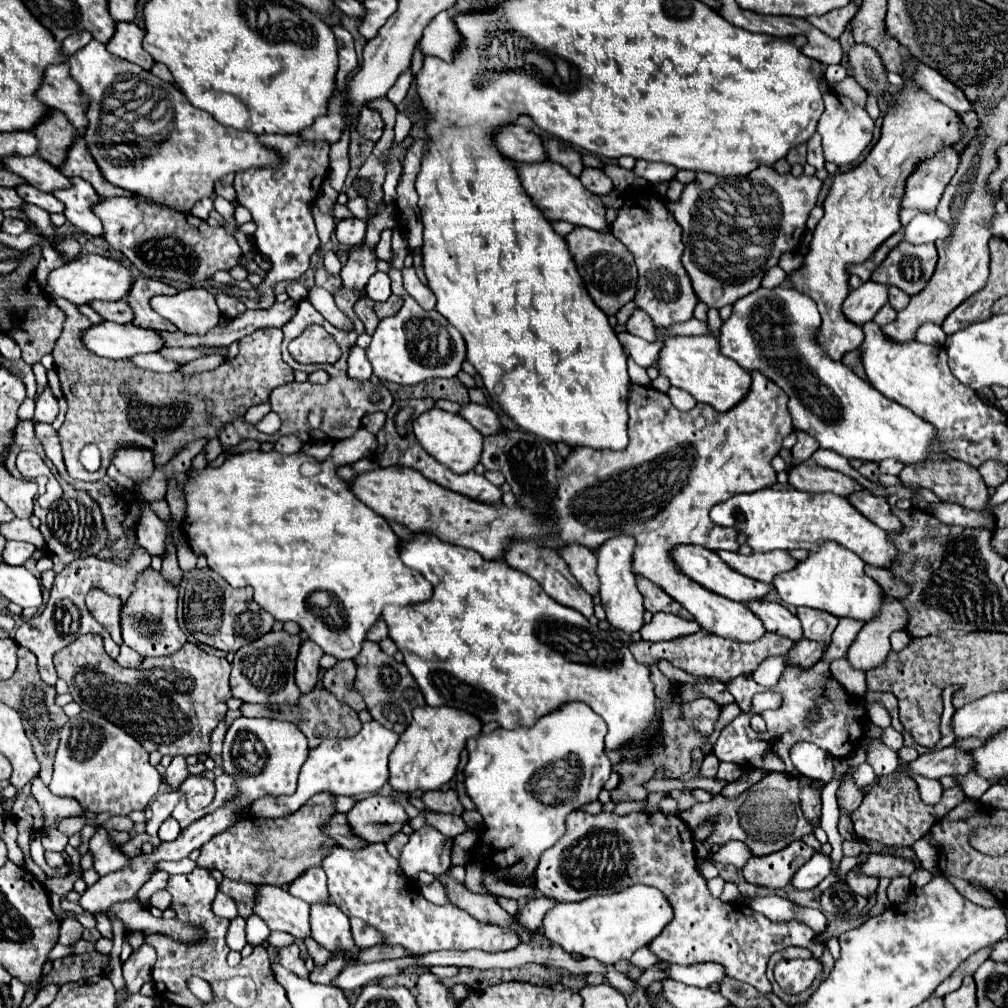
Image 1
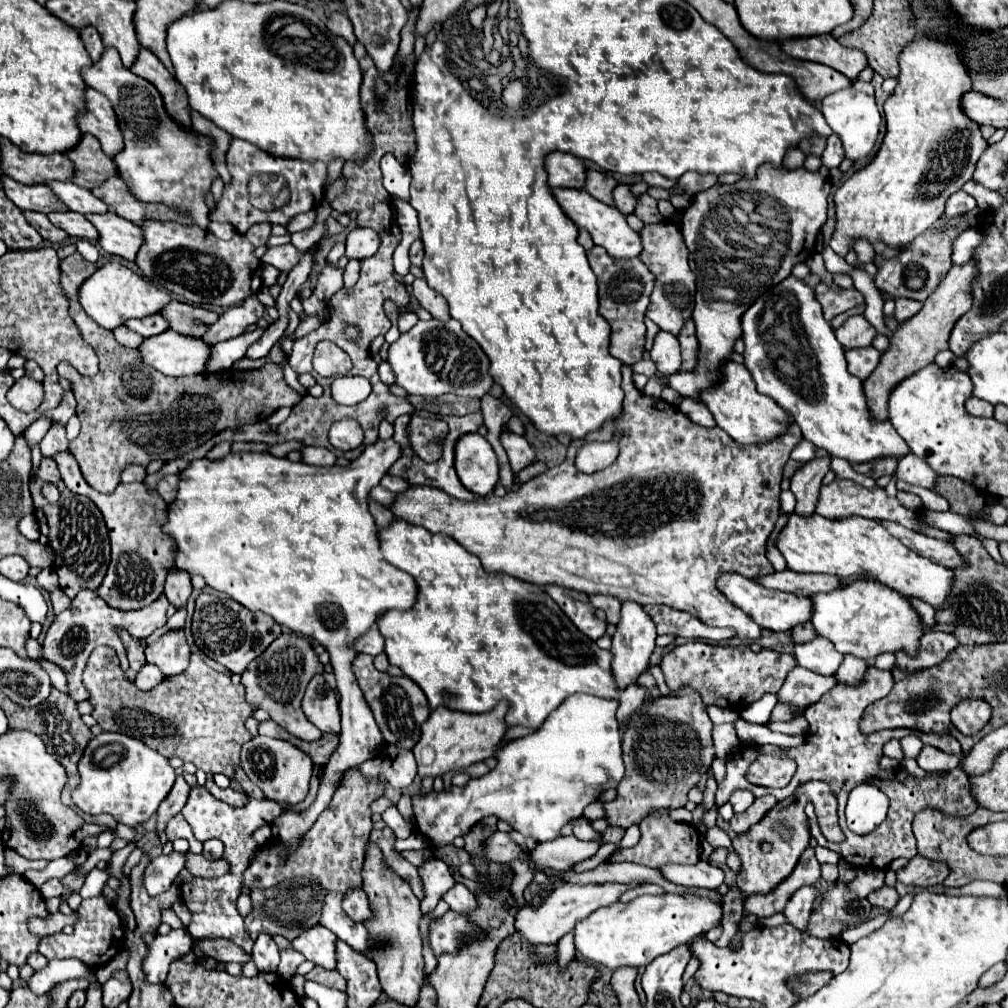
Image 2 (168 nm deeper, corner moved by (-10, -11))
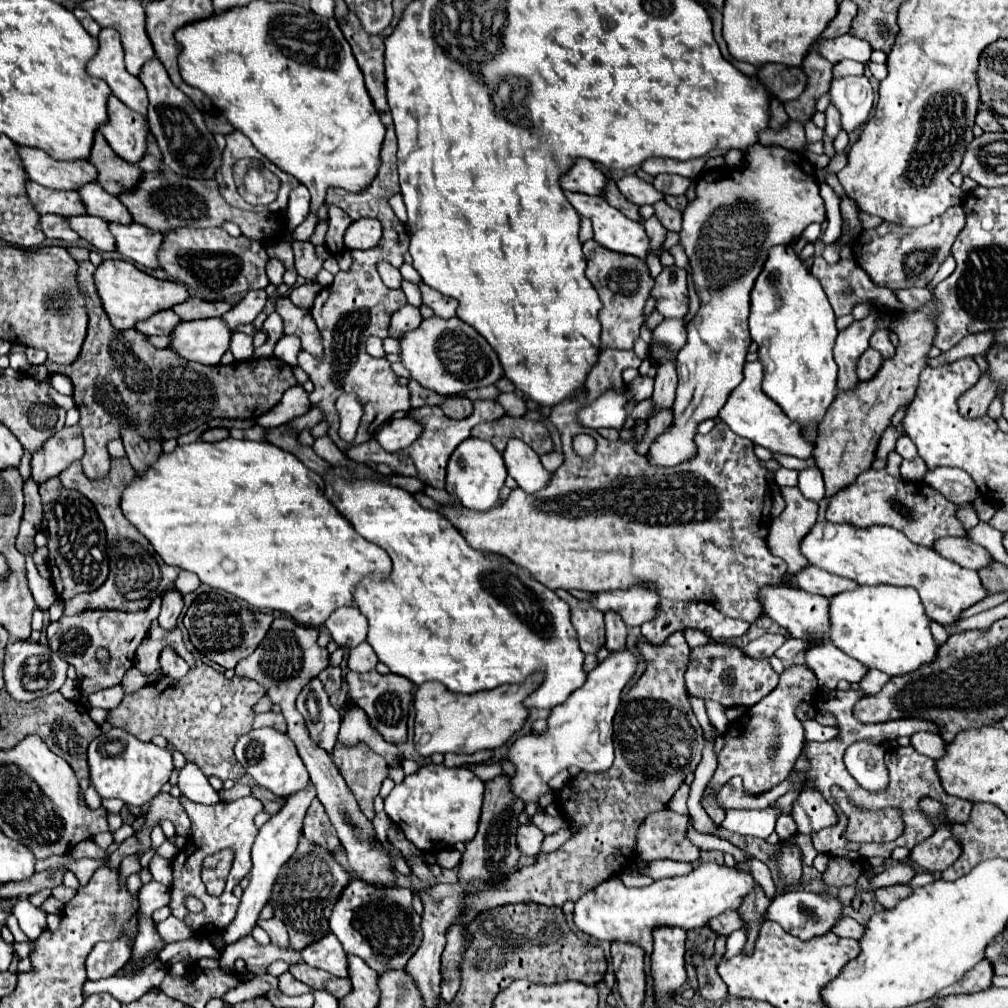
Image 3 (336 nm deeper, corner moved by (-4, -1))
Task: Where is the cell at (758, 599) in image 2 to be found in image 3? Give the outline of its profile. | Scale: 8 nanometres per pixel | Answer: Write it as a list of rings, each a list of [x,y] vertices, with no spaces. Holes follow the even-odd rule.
[[[776,585],[776,587],[762,589],[760,601],[764,613],[780,627],[784,627],[794,639],[808,639],[810,643],[820,643],[830,633],[830,601],[822,595],[810,595],[790,585]]]

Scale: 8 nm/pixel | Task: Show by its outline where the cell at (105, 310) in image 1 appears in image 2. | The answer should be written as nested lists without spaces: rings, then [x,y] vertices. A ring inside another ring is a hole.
[[[160,313],[146,315],[142,319],[128,319],[124,325],[130,331],[134,331],[134,333],[138,333],[142,337],[152,337],[152,335],[158,335],[158,333],[168,329],[168,323],[164,323],[164,317]]]

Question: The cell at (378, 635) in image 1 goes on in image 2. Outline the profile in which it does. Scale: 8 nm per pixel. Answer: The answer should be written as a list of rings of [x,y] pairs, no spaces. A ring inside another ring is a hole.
[[[372,627],[372,631],[366,631],[360,639],[356,639],[356,649],[360,653],[368,653],[368,655],[376,657],[384,651],[384,637],[380,635],[380,631],[376,627]]]

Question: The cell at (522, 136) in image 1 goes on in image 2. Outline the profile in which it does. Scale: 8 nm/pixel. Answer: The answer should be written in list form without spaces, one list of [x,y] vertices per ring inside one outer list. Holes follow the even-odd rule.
[[[550,151],[544,157],[544,169],[548,173],[548,183],[550,187],[576,187],[582,189],[584,185],[584,163],[582,159],[570,155],[570,153],[560,153],[560,151]]]

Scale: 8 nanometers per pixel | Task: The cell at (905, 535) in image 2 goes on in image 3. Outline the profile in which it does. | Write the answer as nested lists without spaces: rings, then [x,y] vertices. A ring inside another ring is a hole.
[[[944,537],[942,541],[938,541],[938,553],[942,557],[952,559],[958,565],[974,569],[974,571],[986,569],[986,567],[990,567],[994,563],[994,557],[984,547],[970,541],[968,537],[964,537],[964,539]]]

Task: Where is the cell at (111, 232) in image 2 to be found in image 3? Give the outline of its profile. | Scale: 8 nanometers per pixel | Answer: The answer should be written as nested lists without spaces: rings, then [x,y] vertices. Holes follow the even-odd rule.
[[[110,225],[110,231],[116,237],[116,249],[126,259],[136,261],[148,269],[160,269],[158,251],[162,247],[164,235],[146,229],[144,225]]]

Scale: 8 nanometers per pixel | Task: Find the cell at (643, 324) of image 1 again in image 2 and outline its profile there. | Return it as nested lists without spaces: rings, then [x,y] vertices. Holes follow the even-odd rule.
[[[658,331],[654,337],[654,345],[650,349],[650,357],[658,367],[658,373],[672,375],[680,367],[680,345],[676,335]]]

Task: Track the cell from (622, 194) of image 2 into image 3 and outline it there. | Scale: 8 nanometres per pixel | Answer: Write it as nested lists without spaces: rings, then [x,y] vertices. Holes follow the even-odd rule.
[[[626,175],[616,185],[622,191],[622,195],[628,201],[634,201],[634,205],[638,205],[638,207],[640,205],[654,205],[656,201],[664,199],[664,193],[660,193],[652,183],[646,183],[636,175]]]

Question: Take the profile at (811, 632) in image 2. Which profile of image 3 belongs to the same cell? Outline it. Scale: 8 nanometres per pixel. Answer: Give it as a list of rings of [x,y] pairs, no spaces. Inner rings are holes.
[[[766,633],[762,635],[760,639],[748,643],[746,647],[742,647],[742,651],[752,657],[752,659],[768,659],[770,655],[774,655],[774,651],[784,643],[786,639],[782,635],[772,635],[772,633]]]

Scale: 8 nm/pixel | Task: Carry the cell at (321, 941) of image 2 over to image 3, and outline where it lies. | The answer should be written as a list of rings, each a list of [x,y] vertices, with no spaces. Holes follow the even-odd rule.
[[[334,935],[306,947],[302,951],[302,957],[306,957],[306,963],[310,967],[324,969],[334,977],[348,977],[348,955]]]

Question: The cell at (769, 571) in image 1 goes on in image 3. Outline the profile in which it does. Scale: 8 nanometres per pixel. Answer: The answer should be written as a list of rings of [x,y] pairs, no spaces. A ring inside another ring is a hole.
[[[812,565],[802,569],[798,575],[794,575],[792,581],[796,583],[796,587],[800,587],[804,591],[824,595],[824,597],[834,597],[838,593],[852,591],[852,589],[858,587],[856,581],[832,575],[832,573],[828,573],[828,571],[820,569],[820,567],[812,567]]]

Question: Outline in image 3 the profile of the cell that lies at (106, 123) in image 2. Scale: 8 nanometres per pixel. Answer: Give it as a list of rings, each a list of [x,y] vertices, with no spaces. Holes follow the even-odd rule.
[[[114,95],[108,101],[108,113],[110,121],[102,125],[102,135],[120,157],[128,163],[138,163],[146,155],[146,139],[150,133],[146,117],[126,107]]]

